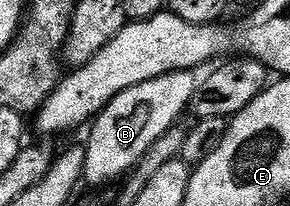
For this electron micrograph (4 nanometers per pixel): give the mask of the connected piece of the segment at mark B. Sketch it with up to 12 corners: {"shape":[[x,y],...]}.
{"shape":[[188,70],[117,94],[91,121],[83,183],[127,177],[189,111]]}

